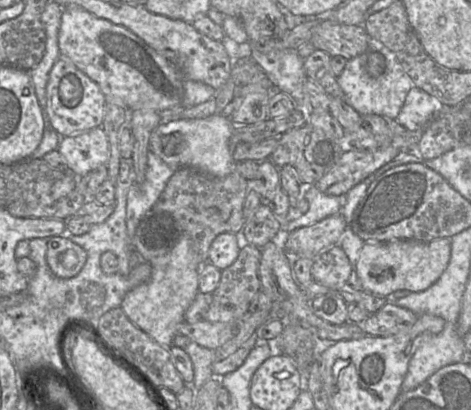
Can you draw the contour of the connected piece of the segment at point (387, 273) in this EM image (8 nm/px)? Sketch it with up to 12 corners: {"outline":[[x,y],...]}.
{"outline":[[449,238],[363,242],[363,290],[419,292],[441,276]]}

